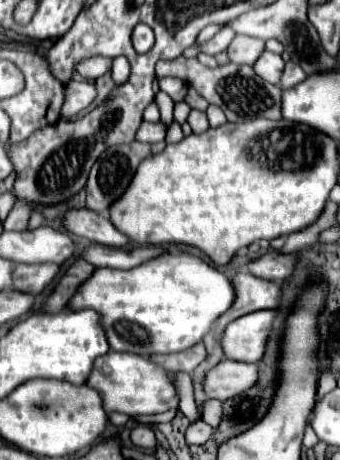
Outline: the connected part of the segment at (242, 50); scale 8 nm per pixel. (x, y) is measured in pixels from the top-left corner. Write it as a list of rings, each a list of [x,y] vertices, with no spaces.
[[[236,36],[228,46],[228,58],[236,64],[254,64],[256,58],[266,50],[266,42],[252,36]]]

